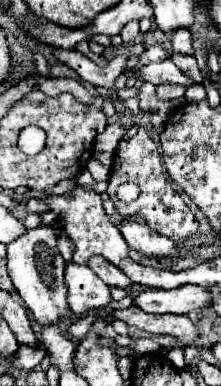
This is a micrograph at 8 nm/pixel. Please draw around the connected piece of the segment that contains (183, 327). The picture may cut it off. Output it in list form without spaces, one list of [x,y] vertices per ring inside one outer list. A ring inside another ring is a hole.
[[[134,305],[128,309],[118,309],[112,313],[114,319],[128,323],[130,327],[138,327],[152,335],[172,335],[180,341],[196,341],[198,331],[188,315],[150,315]]]

